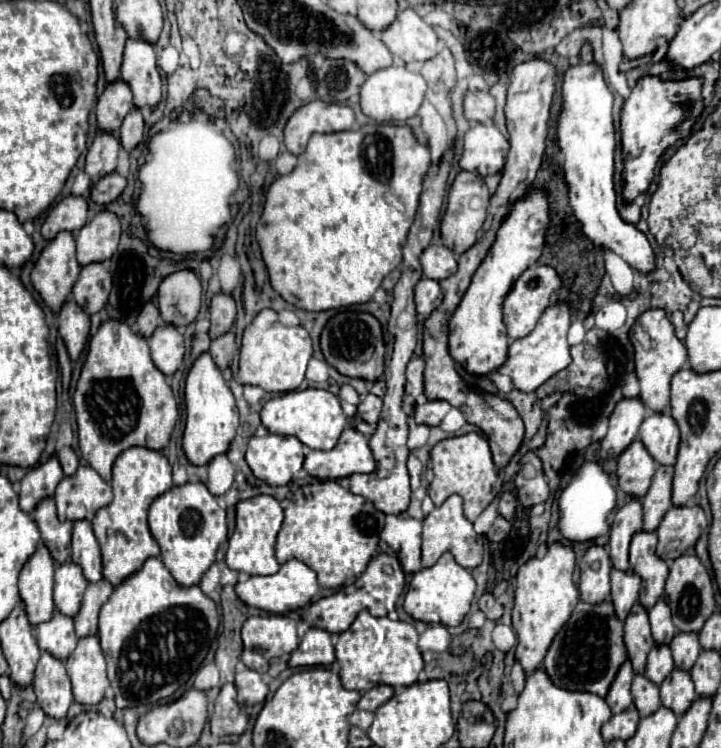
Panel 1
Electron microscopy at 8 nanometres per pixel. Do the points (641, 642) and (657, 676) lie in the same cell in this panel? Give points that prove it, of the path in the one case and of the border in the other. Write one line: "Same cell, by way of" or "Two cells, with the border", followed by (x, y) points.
Two cells, with the border (644, 675), (649, 652), (651, 651), (651, 648), (656, 645)

